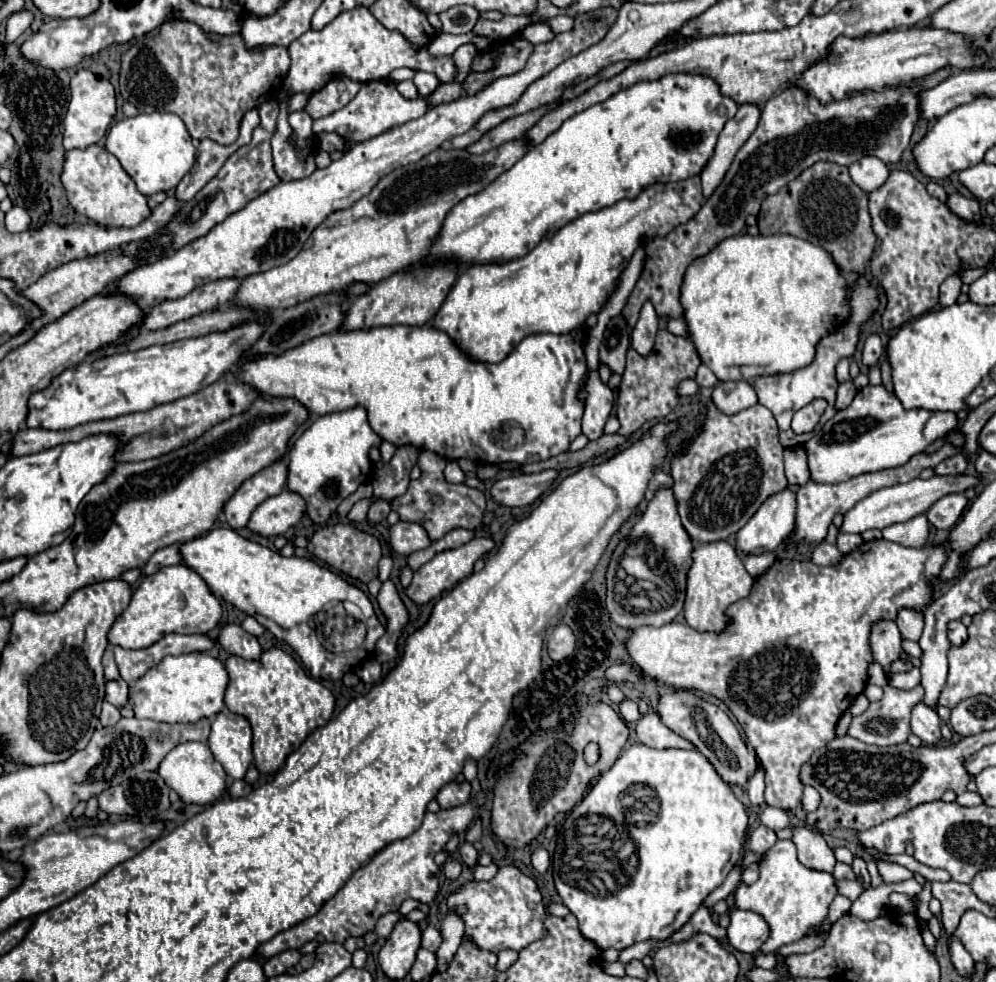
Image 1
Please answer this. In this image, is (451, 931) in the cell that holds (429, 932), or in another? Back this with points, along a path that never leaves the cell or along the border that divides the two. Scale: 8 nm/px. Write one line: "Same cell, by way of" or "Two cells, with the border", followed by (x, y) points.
Two cells, with the border (436, 952), (440, 948), (440, 945), (443, 941), (441, 930), (439, 927)

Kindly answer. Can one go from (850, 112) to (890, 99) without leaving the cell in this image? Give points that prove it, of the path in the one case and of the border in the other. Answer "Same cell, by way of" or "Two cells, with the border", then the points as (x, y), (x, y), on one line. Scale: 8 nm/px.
Same cell, by way of (864, 102)

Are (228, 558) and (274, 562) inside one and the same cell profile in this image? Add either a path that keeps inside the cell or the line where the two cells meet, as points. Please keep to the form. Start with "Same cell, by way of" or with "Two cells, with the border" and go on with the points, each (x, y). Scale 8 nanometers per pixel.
Same cell, by way of (251, 562)

